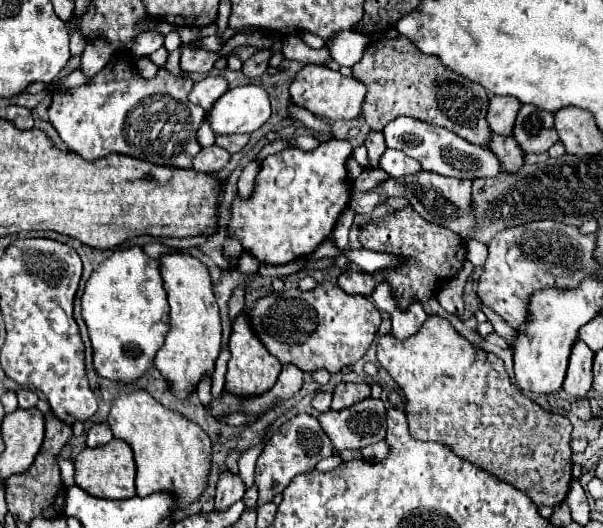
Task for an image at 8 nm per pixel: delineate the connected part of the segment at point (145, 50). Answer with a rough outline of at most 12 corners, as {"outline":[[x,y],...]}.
{"outline":[[143,33],[137,37],[137,53],[151,55],[163,47],[163,35]]}

